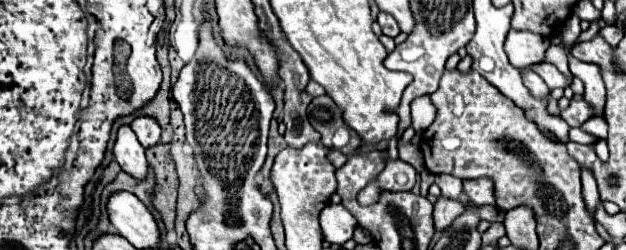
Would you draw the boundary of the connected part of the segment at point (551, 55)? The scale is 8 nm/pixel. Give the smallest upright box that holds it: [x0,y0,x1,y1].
[545,43,573,86]

